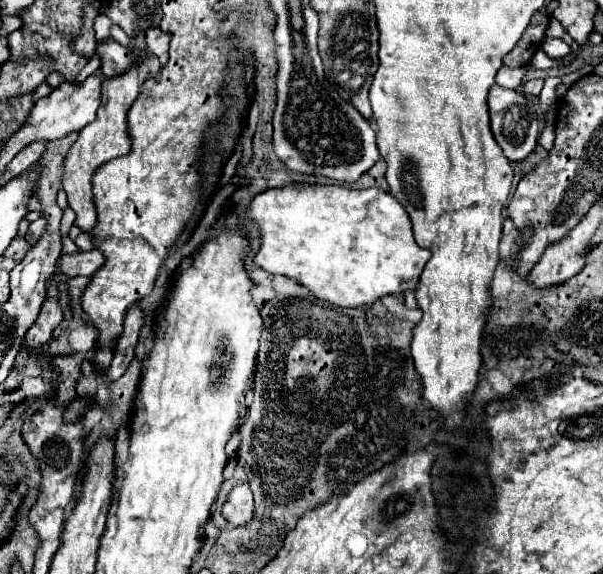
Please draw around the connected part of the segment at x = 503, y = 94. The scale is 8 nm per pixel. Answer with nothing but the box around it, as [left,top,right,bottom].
[489,85,539,163]

